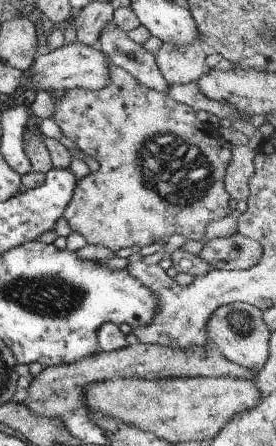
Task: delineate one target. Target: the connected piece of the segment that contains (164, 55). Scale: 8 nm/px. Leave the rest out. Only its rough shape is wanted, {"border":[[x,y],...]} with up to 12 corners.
{"border":[[199,41],[162,43],[153,53],[168,84],[195,83],[206,71]]}

